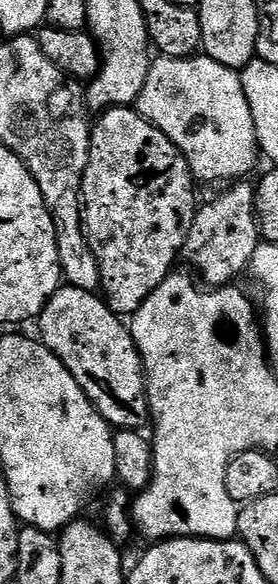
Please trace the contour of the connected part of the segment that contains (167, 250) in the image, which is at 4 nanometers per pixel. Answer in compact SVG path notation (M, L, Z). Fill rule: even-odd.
M112 107L109 111L100 112L98 119L101 120L98 123L96 120L91 127L91 134L89 136L89 160L87 161L87 169L83 177L83 185L81 186L85 240L89 243L91 253L95 253L95 261L99 265L99 277L101 278L99 291L105 300L105 304L117 315L132 317L139 309L139 305L143 305L143 301L147 301L147 297L151 297L151 293L155 293L158 285L174 270L173 262L179 259L179 256L184 252L187 233L191 233L191 221L197 216L199 200L197 200L196 193L193 192L195 180L189 171L188 162L185 159L184 153L155 124L149 123L133 107Z

